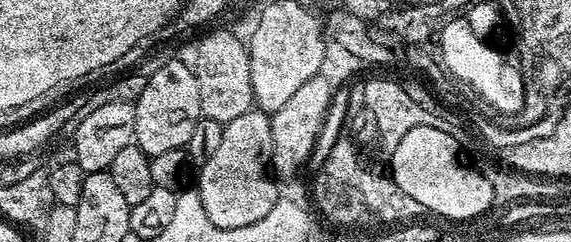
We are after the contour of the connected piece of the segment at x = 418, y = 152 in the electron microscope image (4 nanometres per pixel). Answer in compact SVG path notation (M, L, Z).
M418 128L418 132L410 132L410 136L402 140L398 156L394 156L394 172L398 172L396 186L418 196L422 204L430 204L430 214L446 216L450 222L457 216L470 216L471 211L476 216L489 213L494 204L490 176L481 176L473 167L462 172L462 168L454 164L454 144L450 144L442 132L430 132L430 128Z

